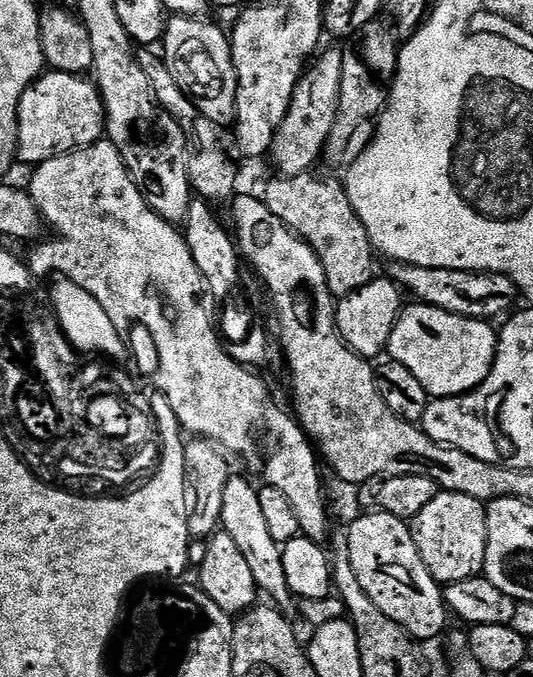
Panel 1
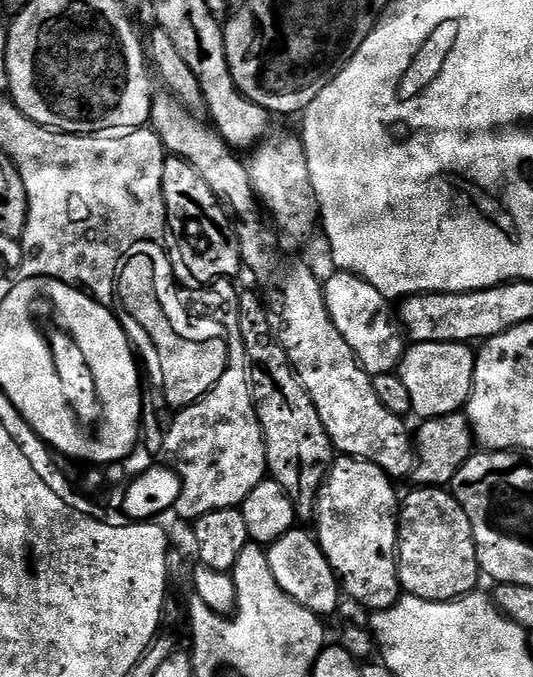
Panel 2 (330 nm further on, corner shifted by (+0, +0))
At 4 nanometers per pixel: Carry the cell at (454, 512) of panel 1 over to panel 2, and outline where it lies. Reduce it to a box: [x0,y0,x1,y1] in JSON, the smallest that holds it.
[398,487,482,602]

